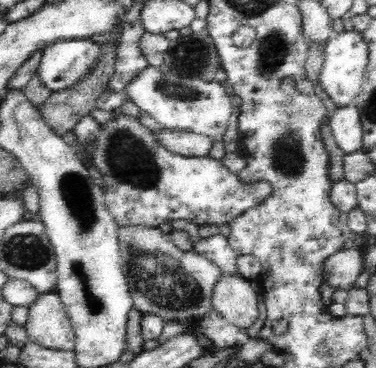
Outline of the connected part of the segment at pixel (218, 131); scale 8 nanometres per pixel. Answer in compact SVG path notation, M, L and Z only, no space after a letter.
M146 67L126 90L126 96L142 112L154 117L165 128L184 130L208 137L215 141L222 140L228 131L228 123L234 111L234 96L224 83L203 81L192 75L179 77L174 73L162 73L160 68Z

